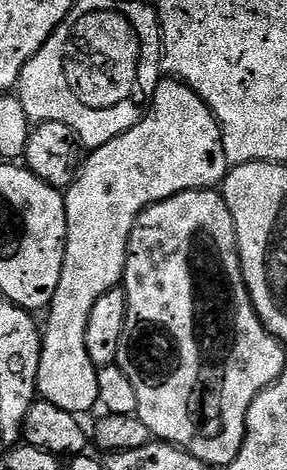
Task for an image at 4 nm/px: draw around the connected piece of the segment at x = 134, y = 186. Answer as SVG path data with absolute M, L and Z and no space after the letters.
M177 78L159 79L154 97L142 117L124 134L112 138L104 146L93 149L85 157L84 163L73 184L65 189L66 217L68 234L66 235L66 253L64 270L60 274L60 286L52 298L45 313L40 370L38 371L38 396L75 414L90 412L99 407L98 368L88 358L88 346L84 334L88 334L88 318L92 306L108 294L108 290L119 287L126 269L126 251L128 238L136 218L145 208L164 202L181 192L214 190L226 179L228 165L222 149L222 131L211 108L196 93Z

